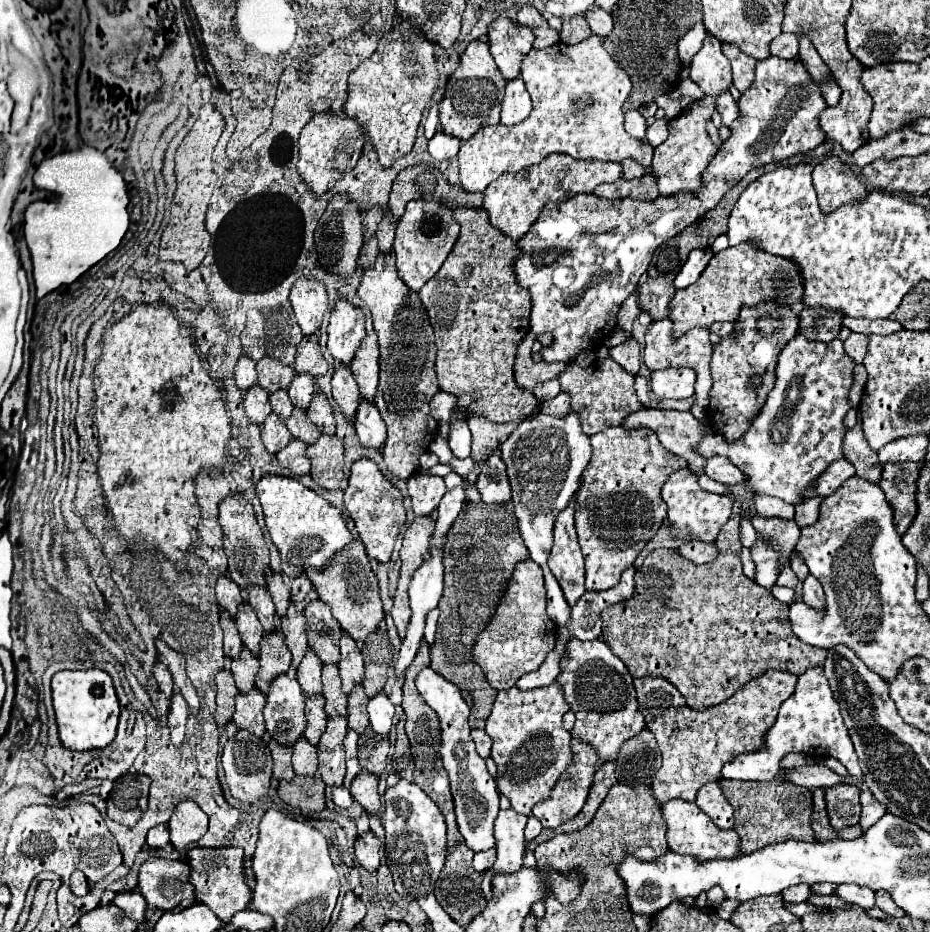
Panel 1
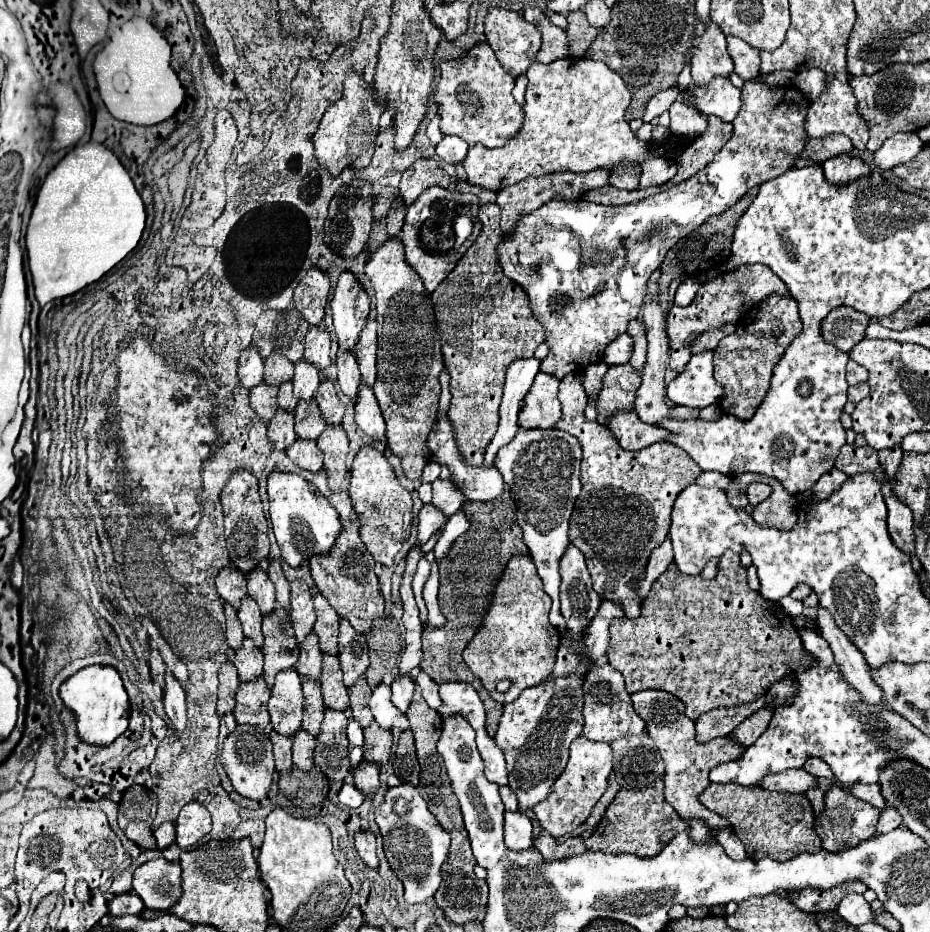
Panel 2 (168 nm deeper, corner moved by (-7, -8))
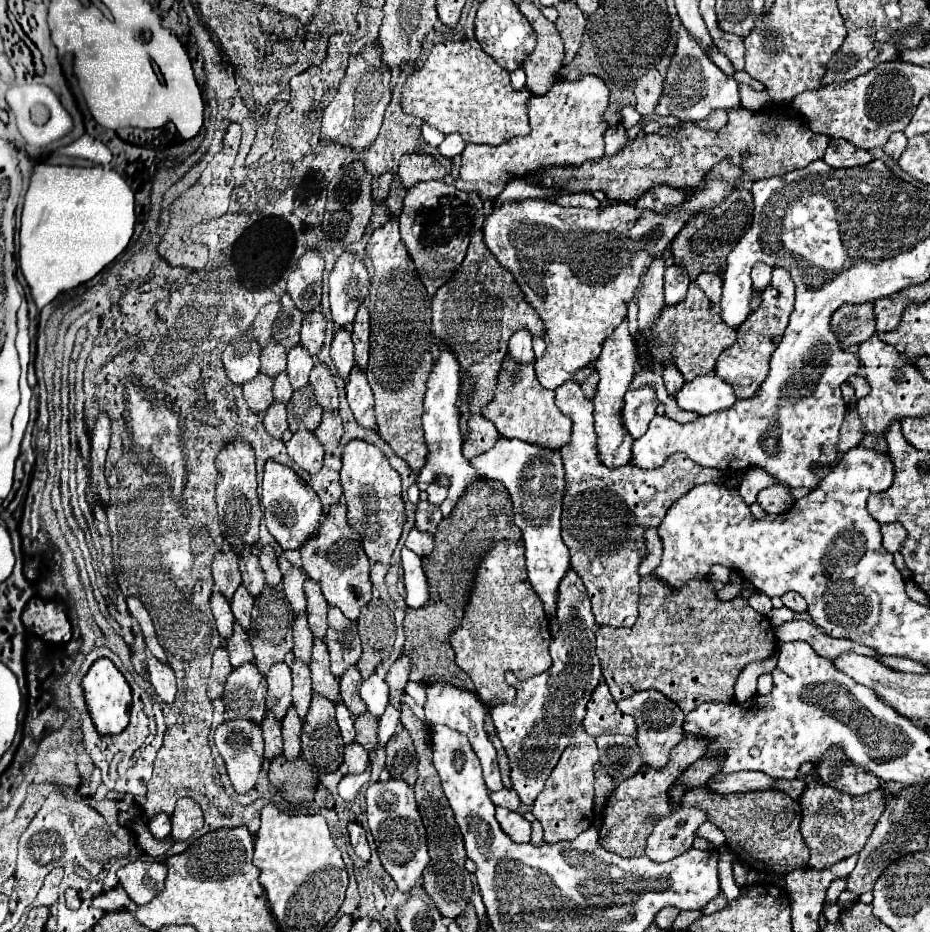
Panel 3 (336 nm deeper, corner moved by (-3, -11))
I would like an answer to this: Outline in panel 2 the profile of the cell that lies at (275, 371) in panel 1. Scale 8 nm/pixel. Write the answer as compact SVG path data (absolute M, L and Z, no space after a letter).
M270 353L264 359L264 381L268 385L282 385L286 381L292 381L294 375L294 363L288 361L280 353Z

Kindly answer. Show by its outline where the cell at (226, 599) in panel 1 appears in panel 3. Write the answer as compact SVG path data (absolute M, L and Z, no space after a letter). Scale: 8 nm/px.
M232 550L216 554L212 562L212 576L214 576L214 588L220 594L224 594L226 600L232 600L236 588L242 584L238 570L238 554Z

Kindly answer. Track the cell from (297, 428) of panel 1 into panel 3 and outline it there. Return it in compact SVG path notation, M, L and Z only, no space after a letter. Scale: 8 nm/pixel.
M310 386L304 390L294 390L292 400L288 402L288 422L290 430L296 432L300 428L306 428L310 432L316 430L316 426L322 420L322 408L314 398L314 392Z

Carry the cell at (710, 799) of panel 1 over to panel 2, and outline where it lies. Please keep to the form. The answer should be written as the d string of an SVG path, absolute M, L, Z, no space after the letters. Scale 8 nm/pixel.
M720 829L720 831L716 833L716 837L718 837L718 843L726 849L728 857L732 857L732 859L736 859L736 861L744 861L744 859L746 859L744 845L742 845L742 841L732 833L732 829Z

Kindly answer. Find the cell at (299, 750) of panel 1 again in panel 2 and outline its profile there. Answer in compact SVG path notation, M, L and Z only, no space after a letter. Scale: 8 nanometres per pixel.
M300 729L296 737L292 737L292 761L302 771L314 767L314 741L316 739L304 729Z

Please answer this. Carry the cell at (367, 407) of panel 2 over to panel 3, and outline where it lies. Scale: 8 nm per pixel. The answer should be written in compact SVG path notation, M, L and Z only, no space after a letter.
M352 368L352 374L346 382L346 398L354 412L356 422L362 428L376 428L376 416L374 416L374 396L368 386L366 374L362 370Z

